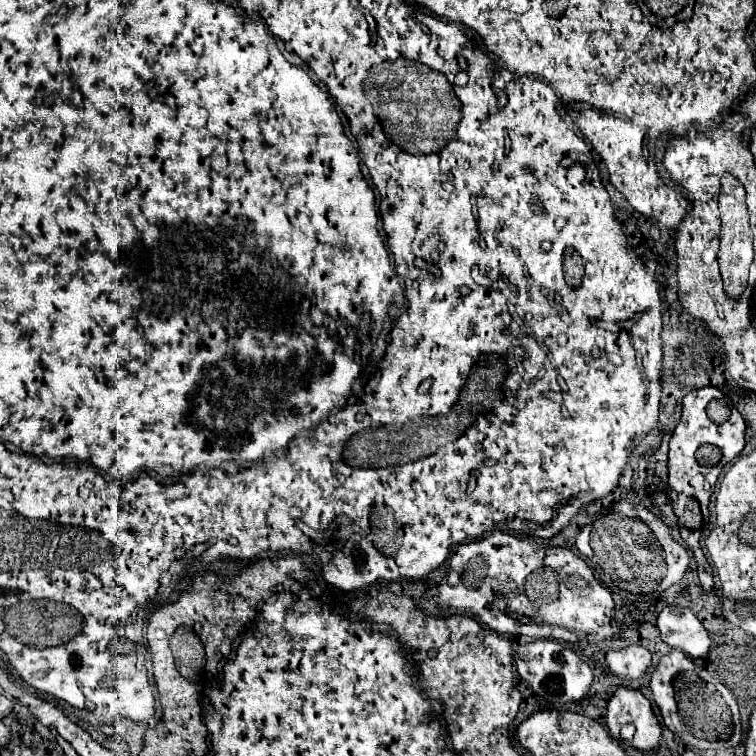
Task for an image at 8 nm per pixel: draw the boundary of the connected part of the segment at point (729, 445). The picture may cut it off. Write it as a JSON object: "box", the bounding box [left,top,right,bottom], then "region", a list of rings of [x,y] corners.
{"box":[668,388,746,482],"region":[[[698,388],[698,390],[692,390],[684,396],[684,408],[682,408],[682,418],[670,438],[670,452],[668,452],[668,478],[704,478],[704,482],[712,482],[712,478],[718,478],[718,476],[712,476],[712,468],[706,468],[706,464],[702,464],[704,460],[698,460],[698,458],[710,458],[710,460],[720,460],[720,462],[710,462],[712,466],[718,466],[718,464],[728,464],[730,460],[734,460],[742,448],[744,448],[744,430],[746,430],[746,424],[744,424],[744,418],[740,416],[740,412],[736,408],[730,408],[730,420],[726,420],[724,424],[714,424],[712,420],[708,420],[706,416],[706,406],[712,398],[722,398],[724,392],[720,392],[718,388]]]}

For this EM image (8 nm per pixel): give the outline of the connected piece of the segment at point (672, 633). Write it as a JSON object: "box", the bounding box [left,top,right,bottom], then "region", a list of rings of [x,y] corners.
{"box":[658,606,710,658],"region":[[[664,606],[658,614],[658,630],[660,638],[670,646],[678,648],[692,658],[702,658],[710,650],[710,638],[702,622],[694,616],[690,608],[678,608],[672,610],[670,606]]]}

